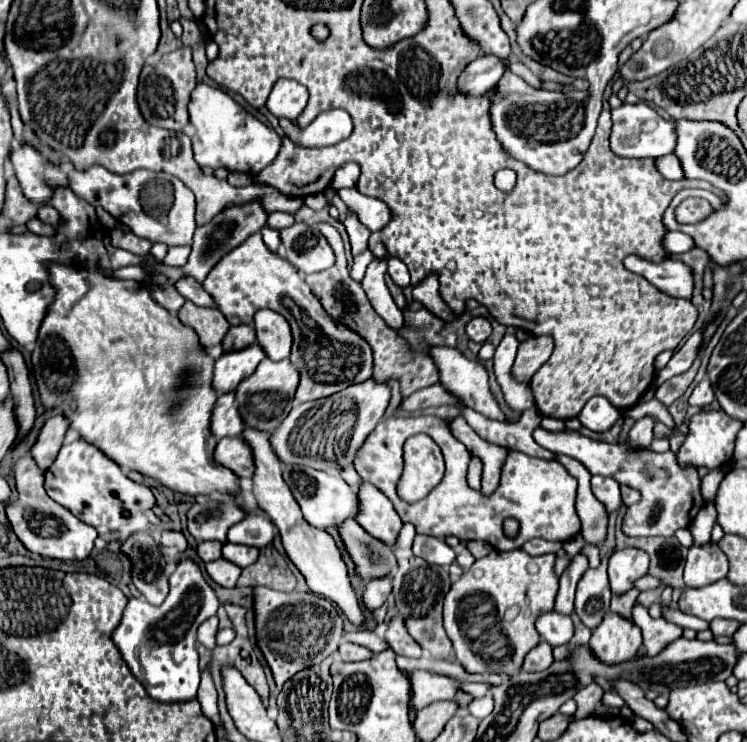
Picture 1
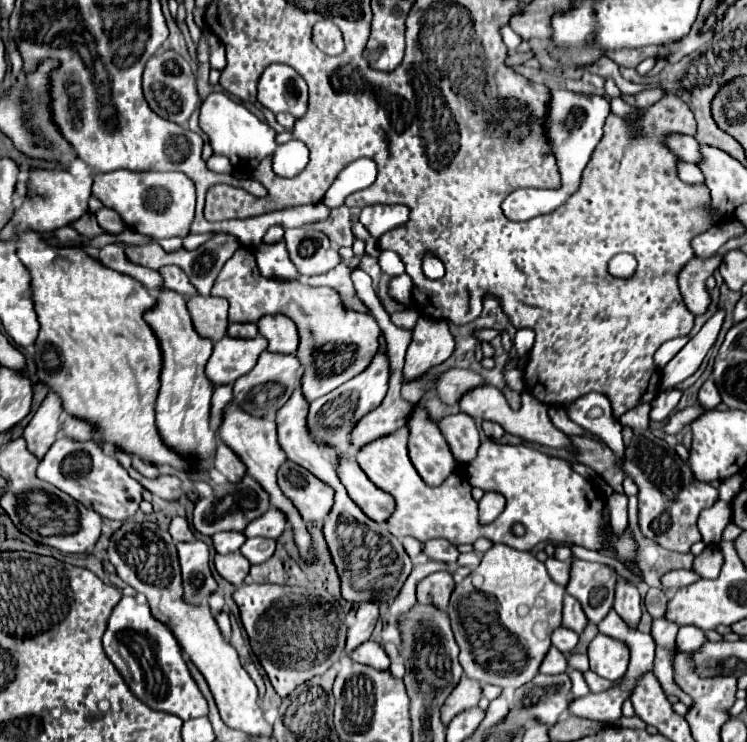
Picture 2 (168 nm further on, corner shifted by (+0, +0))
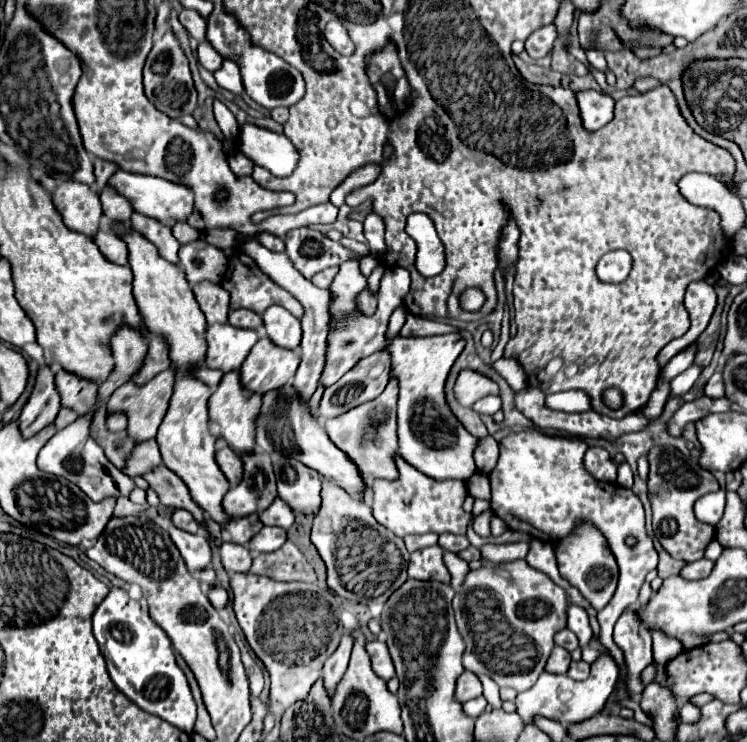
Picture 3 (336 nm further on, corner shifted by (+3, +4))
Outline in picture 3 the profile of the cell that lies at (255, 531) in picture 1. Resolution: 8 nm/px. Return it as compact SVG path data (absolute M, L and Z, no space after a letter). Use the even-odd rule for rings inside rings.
M275 498L275 502L259 514L259 520L265 526L279 526L279 528L287 530L293 524L293 512L281 498Z

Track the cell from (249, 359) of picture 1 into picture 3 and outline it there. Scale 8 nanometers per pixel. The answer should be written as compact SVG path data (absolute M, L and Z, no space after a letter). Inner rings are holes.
M213 324L207 328L207 358L205 366L223 374L239 370L259 334L255 330L235 328L231 324Z

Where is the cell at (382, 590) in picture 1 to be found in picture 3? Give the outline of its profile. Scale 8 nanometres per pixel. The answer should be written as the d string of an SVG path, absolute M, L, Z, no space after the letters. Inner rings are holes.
M345 630L339 648L331 654L331 658L329 658L329 660L325 662L325 666L323 666L323 680L325 680L325 688L327 688L329 696L333 694L337 682L341 680L343 672L347 670L349 656L351 656L351 644L355 642L355 640L351 640L351 632L353 632L353 630Z

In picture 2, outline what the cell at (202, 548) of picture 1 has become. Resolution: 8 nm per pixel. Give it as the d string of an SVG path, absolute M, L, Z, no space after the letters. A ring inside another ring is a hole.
M218 532L212 536L214 540L214 548L220 554L232 554L238 552L240 546L246 542L244 532Z

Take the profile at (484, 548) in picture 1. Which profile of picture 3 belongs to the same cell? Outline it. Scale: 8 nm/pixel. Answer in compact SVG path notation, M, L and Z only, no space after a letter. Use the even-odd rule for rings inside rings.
M485 510L485 512L481 512L479 516L475 516L475 520L473 520L473 530L475 530L479 536L483 536L483 538L491 536L491 532L489 532L491 516L493 516L493 512L491 512L491 510Z

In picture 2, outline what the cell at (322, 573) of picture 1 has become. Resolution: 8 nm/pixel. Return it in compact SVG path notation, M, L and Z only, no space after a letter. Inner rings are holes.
M230 404L224 414L222 414L222 424L218 428L218 434L222 438L222 442L226 446L230 446L234 452L238 452L240 460L246 464L248 468L248 474L254 476L262 488L266 488L266 492L270 492L270 500L272 500L272 506L274 508L282 508L282 512L286 512L288 516L288 522L292 524L294 528L294 540L296 540L296 546L300 548L300 554L306 562L312 562L310 558L310 534L306 530L306 524L302 520L302 516L298 516L298 510L294 508L294 504L290 504L290 500L286 500L286 496L282 496L282 490L278 488L276 484L276 472L278 468L284 464L282 456L286 456L276 440L276 424L274 420L268 420L268 418L260 418L260 416L250 416L248 412L244 412L238 404Z

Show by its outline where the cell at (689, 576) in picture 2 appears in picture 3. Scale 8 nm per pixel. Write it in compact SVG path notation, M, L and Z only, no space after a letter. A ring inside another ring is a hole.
M701 558L701 560L695 560L695 562L691 562L691 564L685 564L679 574L681 574L683 578L687 578L687 580L699 580L699 578L709 576L711 570L713 570L713 562Z

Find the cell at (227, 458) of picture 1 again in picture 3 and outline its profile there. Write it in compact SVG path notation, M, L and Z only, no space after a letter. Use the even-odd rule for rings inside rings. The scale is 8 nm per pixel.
M221 446L217 450L217 464L231 486L239 484L239 480L243 476L243 462L235 450L231 450L229 446Z

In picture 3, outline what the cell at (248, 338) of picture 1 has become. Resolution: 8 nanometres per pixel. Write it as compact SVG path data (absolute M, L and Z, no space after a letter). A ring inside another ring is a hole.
M233 310L229 314L229 324L237 326L237 328L249 328L249 330L261 330L263 328L263 320L259 314L251 312L251 310Z

